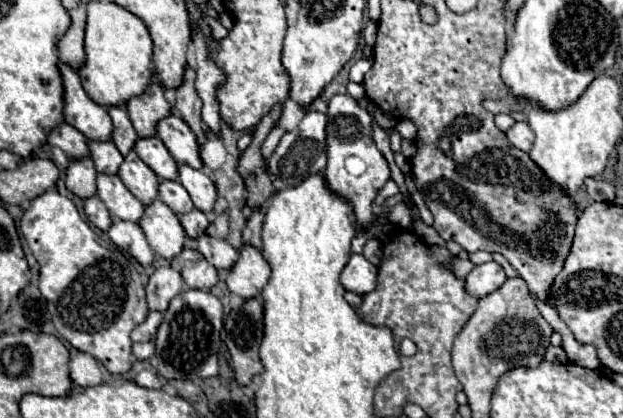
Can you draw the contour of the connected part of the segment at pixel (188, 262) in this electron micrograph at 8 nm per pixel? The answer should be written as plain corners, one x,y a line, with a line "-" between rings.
183,250
177,256
177,262
181,264
181,276
187,284
187,288
197,290
211,290
219,282
219,274
215,266
211,266
201,252
197,250

